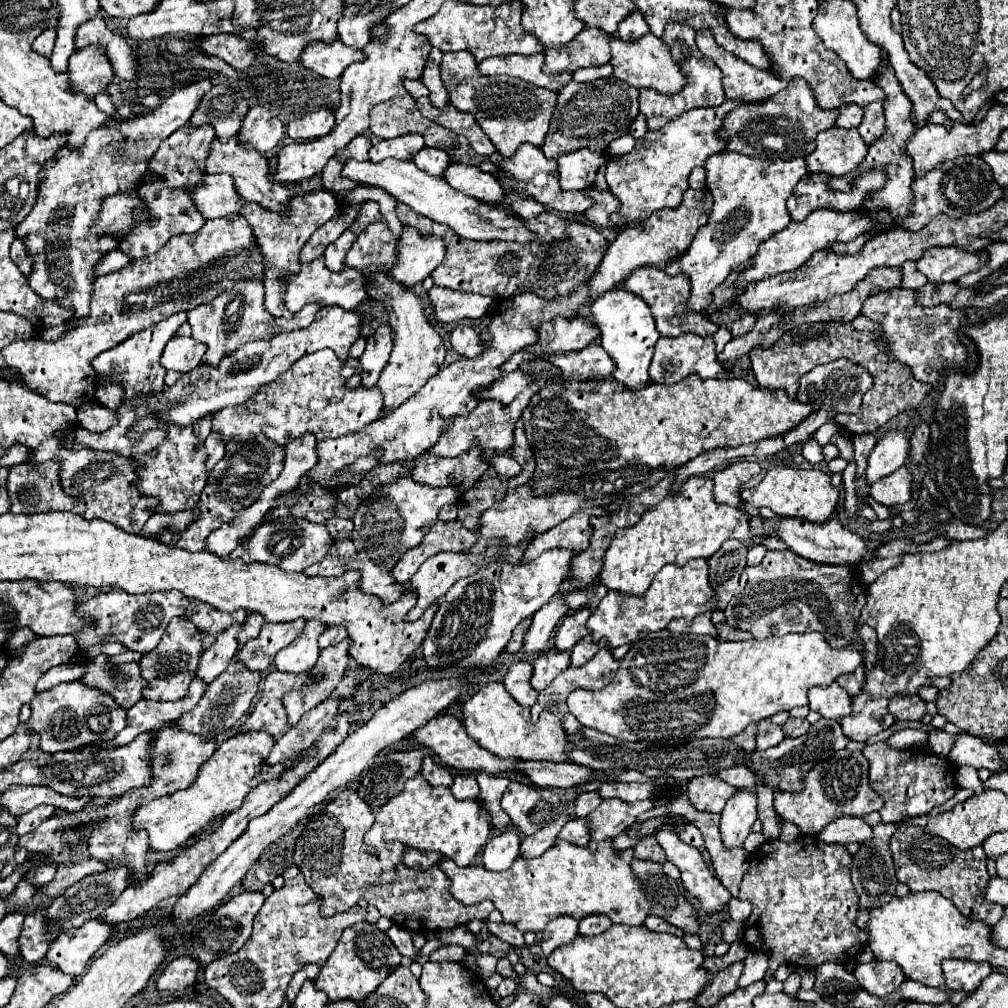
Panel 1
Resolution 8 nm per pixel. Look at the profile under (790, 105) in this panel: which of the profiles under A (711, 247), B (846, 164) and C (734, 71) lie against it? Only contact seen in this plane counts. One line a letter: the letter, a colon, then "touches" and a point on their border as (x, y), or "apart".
A: touches (763, 157)
B: touches (816, 139)
C: touches (767, 98)

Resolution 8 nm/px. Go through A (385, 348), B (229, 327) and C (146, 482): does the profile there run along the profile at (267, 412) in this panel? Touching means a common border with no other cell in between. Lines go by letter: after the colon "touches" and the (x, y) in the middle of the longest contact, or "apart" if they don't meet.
A: touches (367, 387)
B: apart
C: touches (211, 423)

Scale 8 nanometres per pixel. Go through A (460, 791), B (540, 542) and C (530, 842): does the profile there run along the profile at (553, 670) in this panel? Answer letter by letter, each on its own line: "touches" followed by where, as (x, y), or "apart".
A: apart
B: apart
C: apart

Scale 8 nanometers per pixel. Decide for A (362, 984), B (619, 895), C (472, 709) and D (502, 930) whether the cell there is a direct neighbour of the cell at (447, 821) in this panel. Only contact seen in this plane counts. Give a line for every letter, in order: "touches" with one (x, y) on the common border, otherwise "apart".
A: apart
B: touches (455, 862)
C: apart
D: apart

